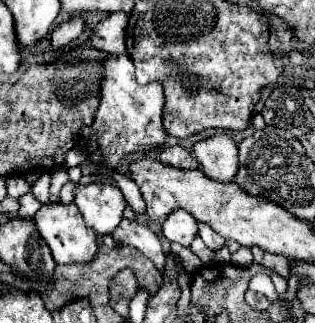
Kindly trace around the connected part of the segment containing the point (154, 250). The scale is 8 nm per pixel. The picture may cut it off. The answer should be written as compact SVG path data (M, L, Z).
M123 217L119 227L111 235L113 235L113 239L119 245L133 245L133 247L137 247L145 257L149 257L157 265L157 269L163 271L165 253L161 249L161 241L147 225Z

